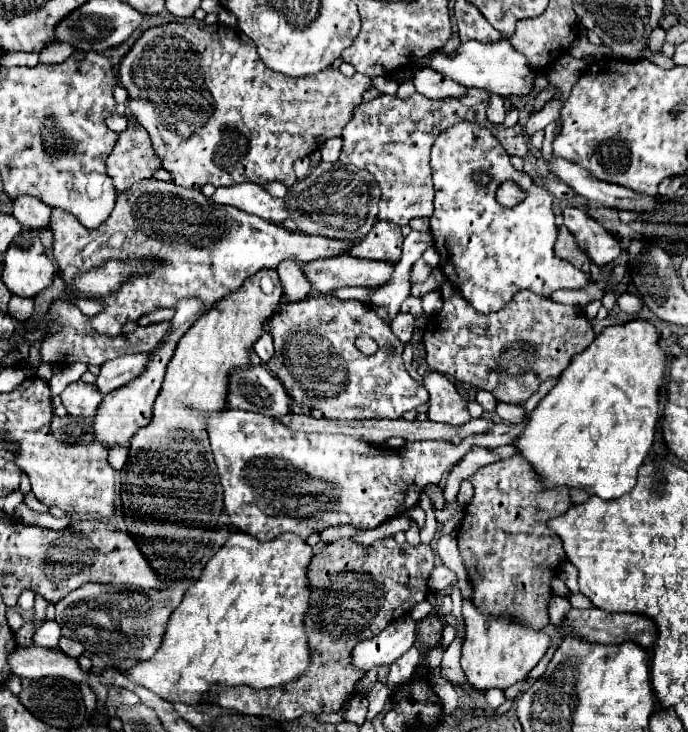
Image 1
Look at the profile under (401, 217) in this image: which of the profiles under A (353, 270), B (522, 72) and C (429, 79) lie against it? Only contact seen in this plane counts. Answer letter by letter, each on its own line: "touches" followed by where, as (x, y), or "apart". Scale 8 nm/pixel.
A: apart
B: touches (481, 89)
C: touches (441, 98)

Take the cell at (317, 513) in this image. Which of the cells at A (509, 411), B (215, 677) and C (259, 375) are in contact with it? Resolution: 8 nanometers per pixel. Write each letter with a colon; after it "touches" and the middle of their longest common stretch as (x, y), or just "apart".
A: touches (516, 423)
B: touches (270, 539)
C: touches (254, 411)

